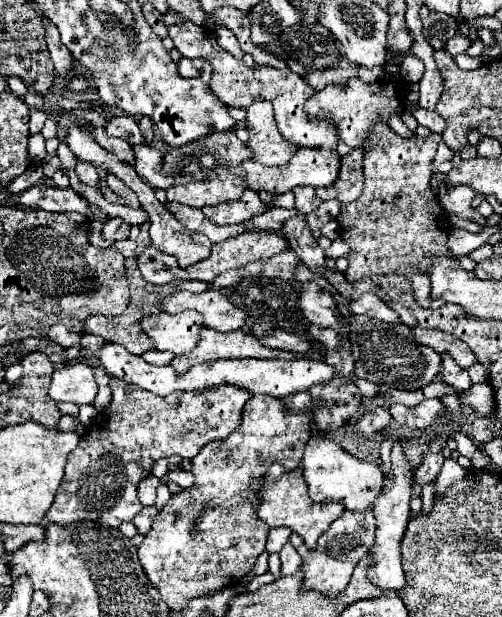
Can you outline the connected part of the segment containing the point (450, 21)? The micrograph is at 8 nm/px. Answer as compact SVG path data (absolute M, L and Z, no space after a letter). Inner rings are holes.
M425 5L421 7L421 21L423 21L423 33L433 49L445 49L447 41L455 37L459 25L455 17L449 17L445 13L433 13Z

